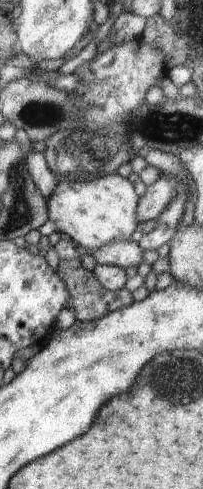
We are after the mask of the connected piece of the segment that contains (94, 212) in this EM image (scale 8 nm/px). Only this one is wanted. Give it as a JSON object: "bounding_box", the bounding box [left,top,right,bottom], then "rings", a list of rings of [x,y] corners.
{"bounding_box":[44,173,141,251],"rings":[[[118,173],[86,181],[57,180],[54,188],[56,190],[44,198],[48,220],[56,224],[63,237],[73,240],[83,251],[102,248],[112,240],[128,240],[133,232],[139,230],[136,210],[141,196],[136,194],[134,184]]]}

